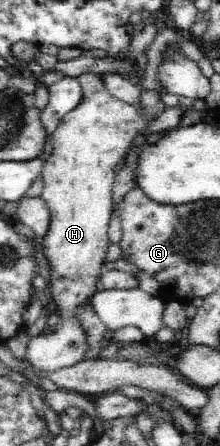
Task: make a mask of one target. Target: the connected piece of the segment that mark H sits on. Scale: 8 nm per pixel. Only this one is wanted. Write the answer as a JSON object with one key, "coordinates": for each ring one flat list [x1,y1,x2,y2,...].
{"coordinates":[[84,72,81,73,78,77,82,86,82,101,78,103,72,111,68,111,68,114,62,117,62,121,58,123,58,127,56,127,56,131,53,131,52,140,53,140,53,151,52,154,48,157,45,157,45,163,43,164,43,170,41,171,42,179,44,182,44,187,41,193,41,198,46,201,46,205,48,206,50,212,50,223,48,226,48,231,43,235,42,239,42,247,44,257,48,260,48,267,50,267,50,295,53,297,52,301,54,301,54,313,58,314,60,317,60,321,53,327,53,330,50,330,46,333,38,334,30,338,27,344,27,351,26,351,26,361,30,362,36,370,40,372,48,372,48,373,55,373,60,369,66,367,72,367,72,365,76,365,81,360,85,360,85,352,88,349,88,342,86,342,86,335,84,333,84,328,78,324,78,316,76,316,76,311,78,311,78,305,82,305,93,297,93,295,99,289,99,279,104,275,109,269,106,266,106,251,108,251,108,245,110,244,110,240,108,240,108,224,110,223,110,217,112,217,112,187,115,182,115,171,114,167,118,164,121,159,124,159,125,154,132,143,132,140,135,140,140,134,142,136,148,136,153,133,158,133,158,131,162,130,170,130,174,127,177,127,180,120,183,119,184,110,180,108,180,106,166,106,166,109,160,113,159,116,156,116,154,121,148,121,145,117,142,117,136,107,134,105,130,105,118,98,115,98,108,92,108,89,104,86,103,79,100,78,99,74]]}

